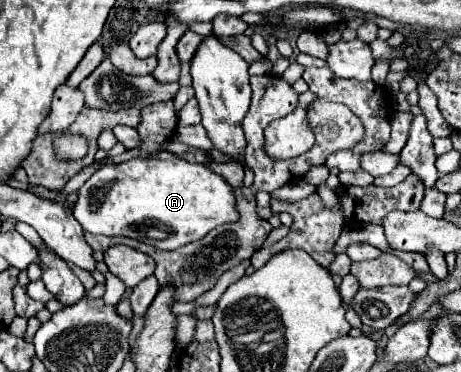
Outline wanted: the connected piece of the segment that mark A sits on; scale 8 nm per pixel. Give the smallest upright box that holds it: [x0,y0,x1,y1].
[73,157,239,251]

